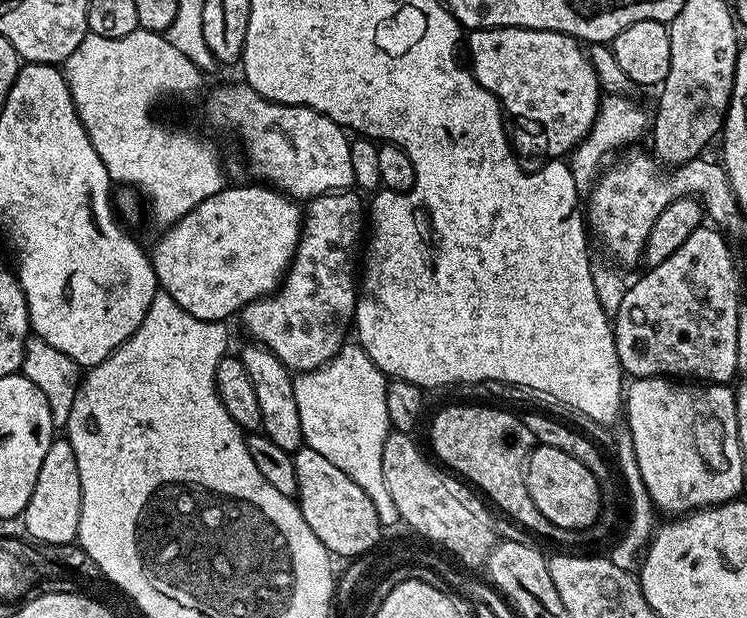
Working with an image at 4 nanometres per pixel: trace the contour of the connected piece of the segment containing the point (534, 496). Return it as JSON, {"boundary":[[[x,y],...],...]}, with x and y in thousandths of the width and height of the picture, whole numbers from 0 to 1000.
{"boundary":[[[742,722],[714,723],[707,733],[701,778],[715,819],[748,858],[787,854],[803,837],[803,788],[795,767],[774,741],[763,741],[763,735],[742,728]]]}

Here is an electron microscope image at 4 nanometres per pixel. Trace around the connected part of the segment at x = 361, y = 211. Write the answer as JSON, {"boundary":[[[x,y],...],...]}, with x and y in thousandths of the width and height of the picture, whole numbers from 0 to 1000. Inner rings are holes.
{"boundary":[[[471,307],[439,311],[434,317],[419,317],[404,337],[404,361],[402,366],[402,390],[380,451],[375,455],[368,472],[348,481],[339,492],[321,500],[319,518],[327,523],[341,555],[352,563],[360,563],[384,592],[392,605],[418,602],[430,595],[436,586],[450,578],[463,545],[458,532],[450,526],[450,516],[461,518],[477,503],[477,482],[479,477],[479,414],[477,421],[477,400],[483,400],[485,383],[490,375],[490,330],[481,324],[483,319]]]}

